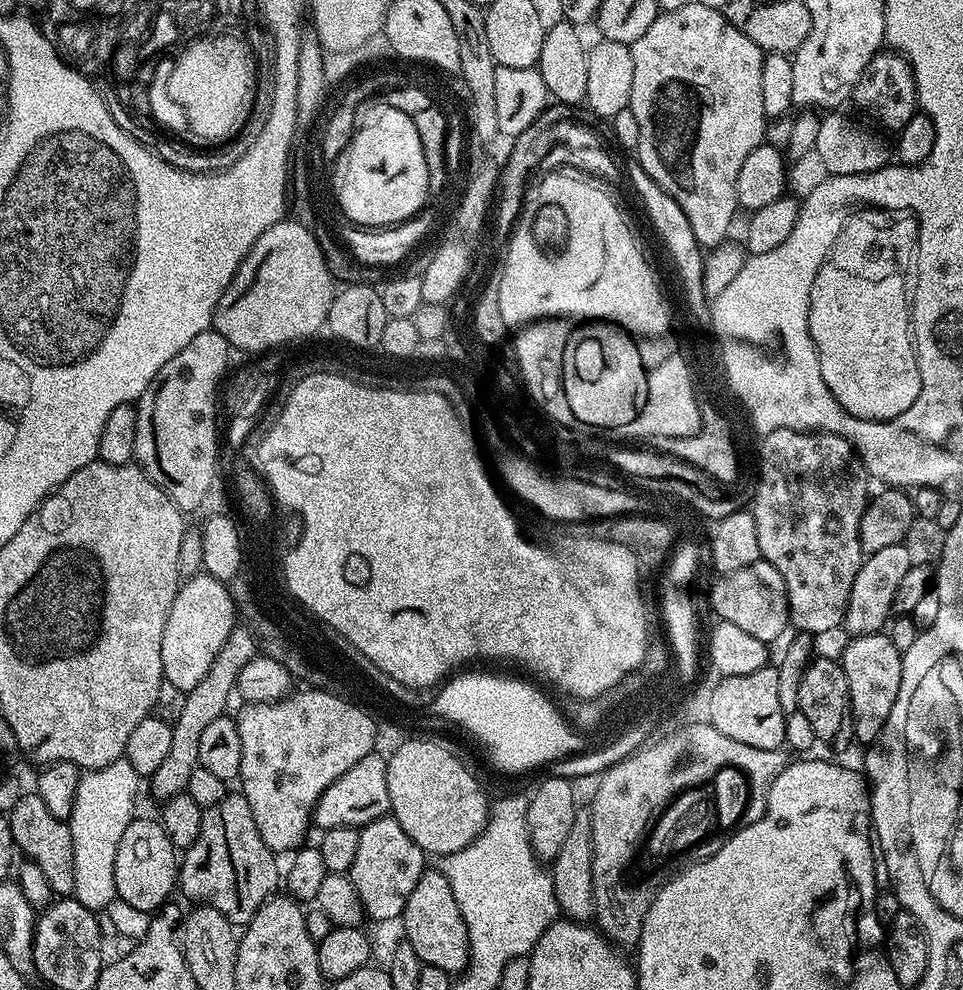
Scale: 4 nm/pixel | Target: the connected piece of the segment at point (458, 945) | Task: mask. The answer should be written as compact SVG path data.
M425 870L422 878L418 878L418 886L414 886L414 894L410 894L404 907L403 924L403 939L414 946L414 954L418 954L421 965L436 966L451 974L459 974L469 967L466 922L462 922L450 882L446 882L438 870Z

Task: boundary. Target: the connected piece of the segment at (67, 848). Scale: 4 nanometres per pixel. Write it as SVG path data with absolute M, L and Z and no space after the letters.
M24 794L20 797L19 802L7 813L8 825L12 831L12 843L17 849L20 848L25 853L27 859L34 861L42 869L42 874L46 874L46 878L50 882L53 893L60 898L68 898L75 893L74 886L74 846L72 845L72 829L67 823L58 818L54 818L54 814L50 814L50 809L46 807L46 802L42 802L42 798L35 794Z

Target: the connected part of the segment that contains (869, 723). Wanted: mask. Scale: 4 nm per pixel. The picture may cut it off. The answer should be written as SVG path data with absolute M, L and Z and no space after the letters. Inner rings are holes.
M880 632L854 636L847 642L839 661L846 674L846 686L850 686L852 734L857 745L870 746L882 734L882 726L886 726L886 718L890 718L890 710L897 701L904 657L888 635Z

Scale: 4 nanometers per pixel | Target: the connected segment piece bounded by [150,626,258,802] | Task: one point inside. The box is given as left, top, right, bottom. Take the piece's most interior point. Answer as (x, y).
(207, 701)

